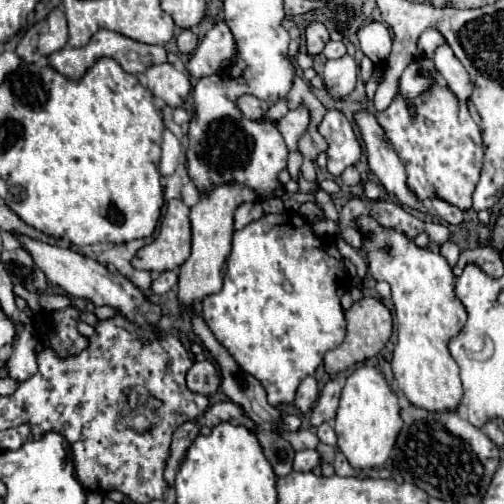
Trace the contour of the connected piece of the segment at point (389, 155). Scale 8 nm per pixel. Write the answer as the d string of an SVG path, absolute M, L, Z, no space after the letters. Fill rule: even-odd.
M362 108L354 114L354 124L358 126L362 142L366 146L368 166L378 176L380 184L390 194L394 194L402 204L426 212L426 206L408 190L406 170L404 170L400 158L394 154L388 138L384 136L384 130L376 122L376 116L372 112L368 112L366 108Z

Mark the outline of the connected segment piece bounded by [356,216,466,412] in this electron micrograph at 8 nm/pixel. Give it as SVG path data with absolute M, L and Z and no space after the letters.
M356 218L356 226L362 234L362 248L368 258L368 270L376 282L384 280L392 288L392 302L398 312L398 342L392 358L392 372L406 398L426 410L456 410L462 400L462 382L458 374L458 364L448 352L448 340L454 338L466 324L466 310L458 298L454 298L454 274L446 258L430 248L420 248L406 234L380 226L374 218Z

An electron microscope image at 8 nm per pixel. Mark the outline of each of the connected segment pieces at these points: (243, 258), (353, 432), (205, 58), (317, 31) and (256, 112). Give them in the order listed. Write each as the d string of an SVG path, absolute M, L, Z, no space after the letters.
M282 212L282 214L264 214L262 218L246 224L242 230L234 232L234 244L232 244L232 252L228 256L226 262L226 274L224 274L224 288L218 294L210 294L202 300L202 318L208 324L208 328L214 332L214 336L228 348L228 352L234 356L234 360L238 362L238 366L242 370L246 370L248 374L252 374L254 378L258 378L268 394L268 402L272 406L282 406L282 404L290 404L294 402L294 394L298 384L306 378L306 376L314 376L316 368L322 364L322 358L328 350L336 348L342 344L344 334L346 334L346 320L344 320L344 310L340 306L340 298L342 294L348 290L348 276L346 276L346 268L344 268L344 258L340 256L340 250L336 246L336 242L332 238L320 238L312 232L312 224L302 218L298 212Z
M358 366L346 380L340 396L340 406L334 420L338 448L348 458L352 468L370 470L382 466L396 442L402 428L400 406L396 394L390 390L386 378L372 366Z
M218 22L198 44L198 48L190 54L186 62L188 74L194 78L214 74L222 62L234 60L236 42L230 28L224 22Z
M312 22L312 24L306 28L306 52L308 52L310 56L322 54L326 42L330 42L330 34L328 34L326 26L320 24L320 22Z
M250 94L240 96L240 98L236 100L236 106L238 106L238 108L242 110L242 114L246 114L246 118L250 118L250 120L260 118L260 116L268 110L268 104L266 104L264 100L258 100L258 98L250 96Z

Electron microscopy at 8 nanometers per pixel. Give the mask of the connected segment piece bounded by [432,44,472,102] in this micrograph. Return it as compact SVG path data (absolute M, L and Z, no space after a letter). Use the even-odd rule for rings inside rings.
M442 44L436 48L434 52L434 66L438 70L438 74L444 78L446 86L460 98L460 100L468 100L470 92L472 92L472 84L468 78L468 72L464 70L464 66L460 64L460 60L454 56L452 48L448 44Z

